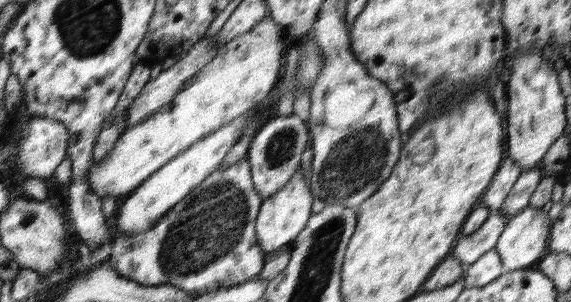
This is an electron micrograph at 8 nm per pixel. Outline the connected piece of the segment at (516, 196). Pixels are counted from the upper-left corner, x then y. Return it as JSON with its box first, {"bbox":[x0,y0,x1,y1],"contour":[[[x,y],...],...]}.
{"bbox":[501,166,544,218],"contour":[[[541,166],[521,171],[521,175],[505,198],[501,211],[512,218],[515,214],[518,214],[518,211],[528,207],[532,193],[536,190],[543,175],[544,170]]]}

